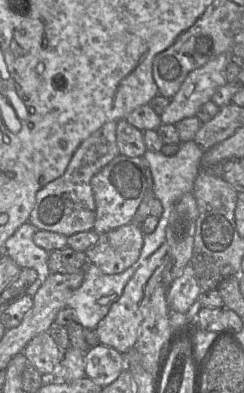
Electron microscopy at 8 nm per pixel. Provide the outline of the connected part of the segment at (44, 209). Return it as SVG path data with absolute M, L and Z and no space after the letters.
M109 121L79 145L63 175L37 192L28 222L38 229L61 233L67 237L93 229L96 205L91 180L105 165L119 155L116 129L117 121Z

